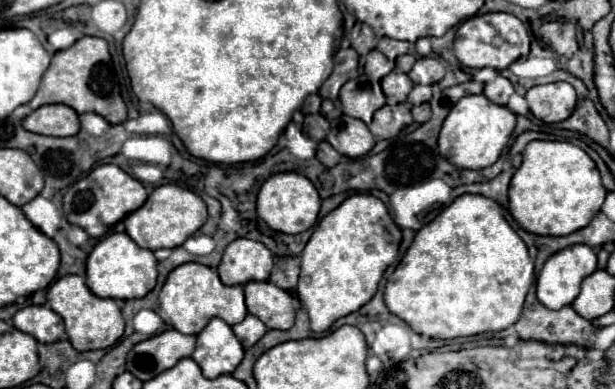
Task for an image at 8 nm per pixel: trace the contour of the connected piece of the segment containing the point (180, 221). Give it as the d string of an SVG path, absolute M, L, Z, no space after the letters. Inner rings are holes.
M166 183L156 187L146 199L146 203L124 219L124 225L126 225L126 233L134 239L138 247L156 251L162 247L170 247L170 249L180 247L192 233L196 233L204 225L206 217L208 217L206 205L196 193L184 187Z

